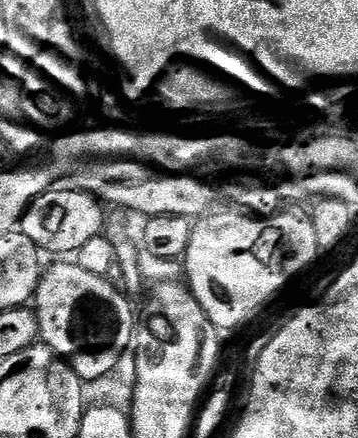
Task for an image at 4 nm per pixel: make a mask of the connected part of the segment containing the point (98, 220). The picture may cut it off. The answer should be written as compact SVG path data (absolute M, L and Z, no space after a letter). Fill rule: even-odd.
M80 189L60 190L48 191L46 195L40 195L35 202L30 203L25 215L21 218L19 231L42 252L50 251L51 254L57 255L53 257L69 257L79 249L83 249L83 245L87 245L87 241L91 241L91 237L102 234L103 228L106 226L105 214L107 211L102 204L85 191Z

